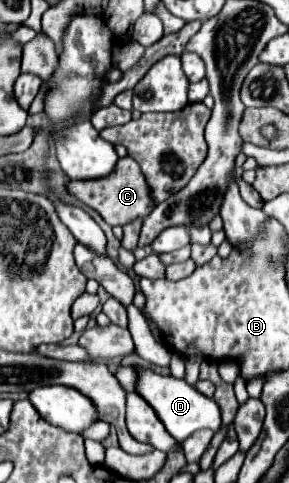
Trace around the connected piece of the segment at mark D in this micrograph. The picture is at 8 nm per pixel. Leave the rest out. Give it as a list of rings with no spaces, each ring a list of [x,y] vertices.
[[[136,368],[140,372],[140,380],[138,380],[138,394],[146,398],[146,402],[156,410],[158,418],[162,420],[162,424],[166,426],[166,430],[178,440],[184,442],[190,434],[194,434],[196,430],[212,430],[216,432],[222,424],[222,416],[220,416],[220,408],[218,404],[200,394],[194,386],[186,384],[184,380],[178,380],[174,376],[160,376],[152,370],[144,370],[144,368]]]

